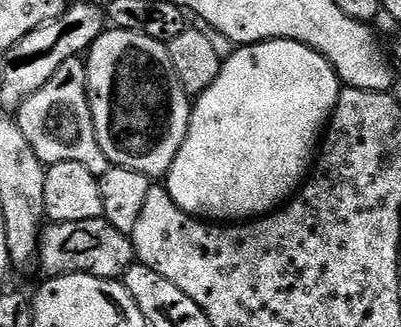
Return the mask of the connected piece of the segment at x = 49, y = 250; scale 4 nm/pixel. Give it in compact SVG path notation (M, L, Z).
M104 218L52 223L40 233L38 267L48 277L90 273L99 279L119 280L131 269L135 259L136 250L132 248L131 238L118 233L118 229L114 229L114 225L110 225Z

